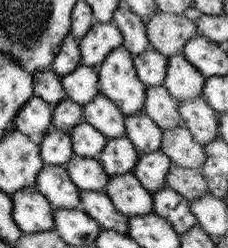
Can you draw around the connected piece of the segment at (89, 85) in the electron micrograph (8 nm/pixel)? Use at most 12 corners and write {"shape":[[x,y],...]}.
{"shape":[[79,64],[60,76],[67,98],[80,106],[99,93],[96,69]]}

